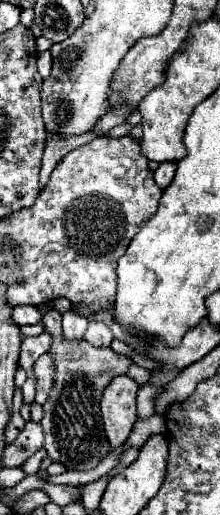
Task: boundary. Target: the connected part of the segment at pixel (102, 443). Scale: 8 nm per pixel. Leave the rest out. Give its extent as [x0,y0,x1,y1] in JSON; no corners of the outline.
[42,310,134,470]

